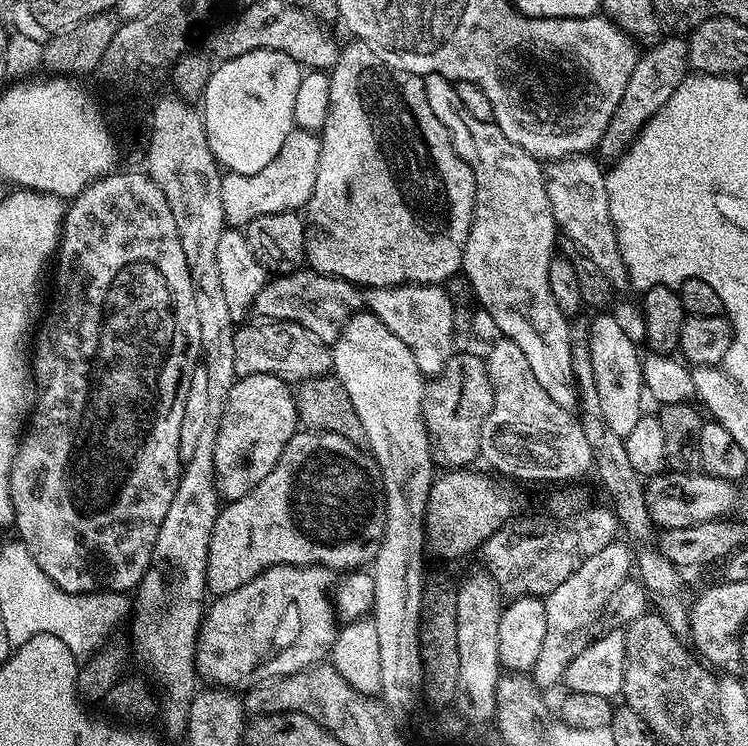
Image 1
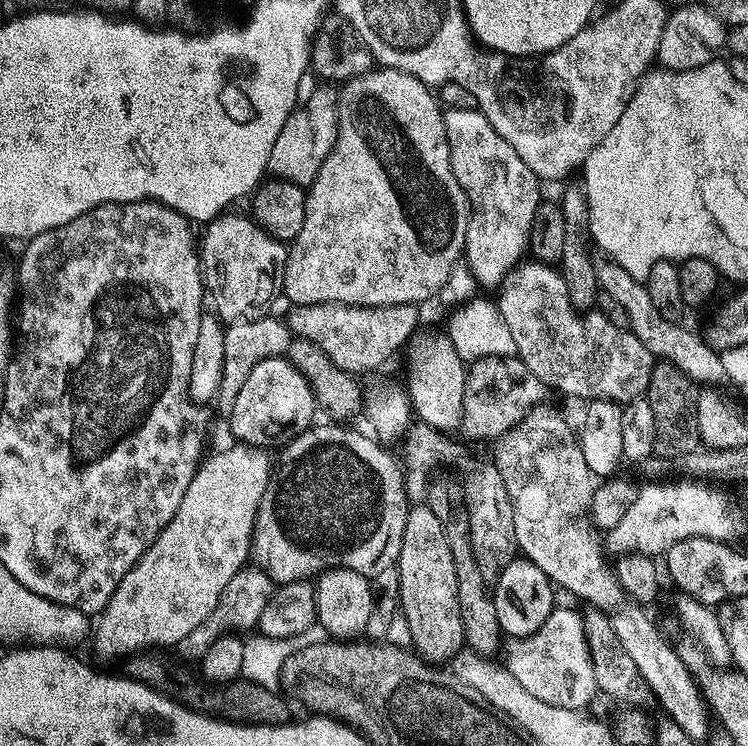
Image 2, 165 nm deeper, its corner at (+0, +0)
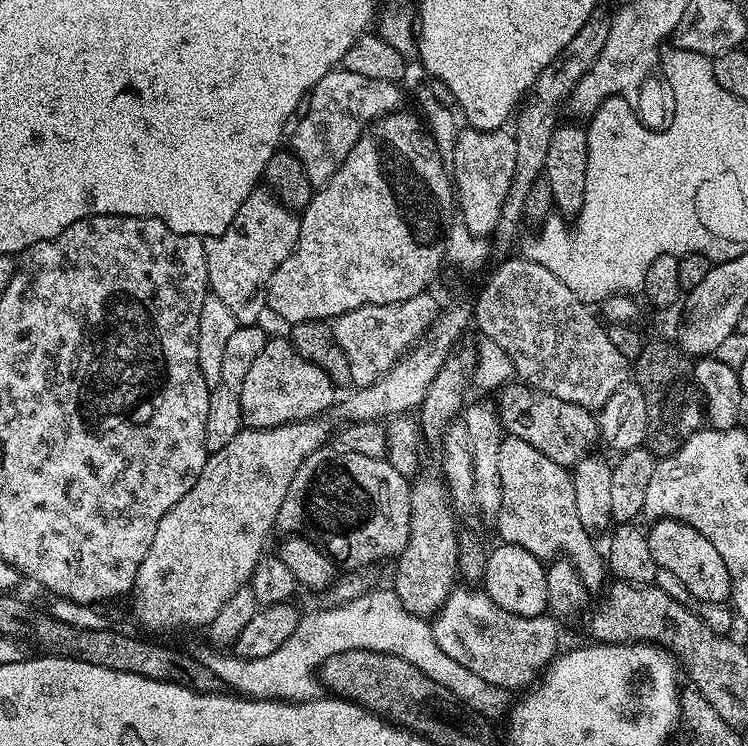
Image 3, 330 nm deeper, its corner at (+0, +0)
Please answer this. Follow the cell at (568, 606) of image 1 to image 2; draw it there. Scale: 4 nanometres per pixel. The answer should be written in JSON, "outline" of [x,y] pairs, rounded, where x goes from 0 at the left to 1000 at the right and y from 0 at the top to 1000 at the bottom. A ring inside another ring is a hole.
{"outline":[[[918,641],[908,645],[910,649],[893,649],[894,646],[866,646],[852,658],[850,666],[842,673],[842,684],[832,689],[826,705],[811,709],[810,735],[818,739],[820,747],[836,745],[840,740],[860,740],[882,748],[893,741],[901,727],[912,727],[912,721],[949,721],[951,724],[972,725],[973,712],[979,708],[979,697],[973,693],[973,676],[968,665],[956,653],[941,646],[926,646]]]}

